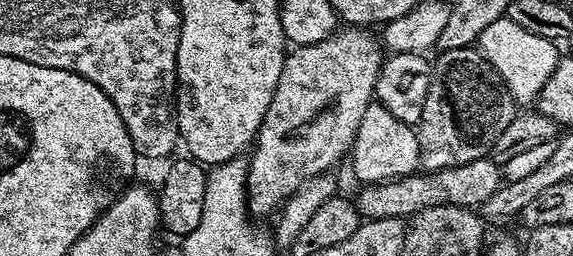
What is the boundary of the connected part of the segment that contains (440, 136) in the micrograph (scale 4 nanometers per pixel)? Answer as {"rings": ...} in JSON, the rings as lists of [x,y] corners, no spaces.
{"rings":[[[470,47],[467,49],[445,49],[437,57],[437,65],[432,66],[431,69],[431,91],[425,100],[425,106],[421,112],[421,119],[419,122],[419,132],[417,138],[419,139],[419,147],[421,148],[421,163],[420,168],[425,171],[436,171],[438,169],[457,169],[463,163],[471,163],[480,157],[489,157],[492,151],[493,141],[497,137],[503,135],[507,125],[511,123],[513,117],[518,115],[519,105],[518,102],[513,100],[513,96],[509,93],[509,88],[505,86],[500,75],[493,70],[493,65],[486,57],[481,54],[480,48]]]}

